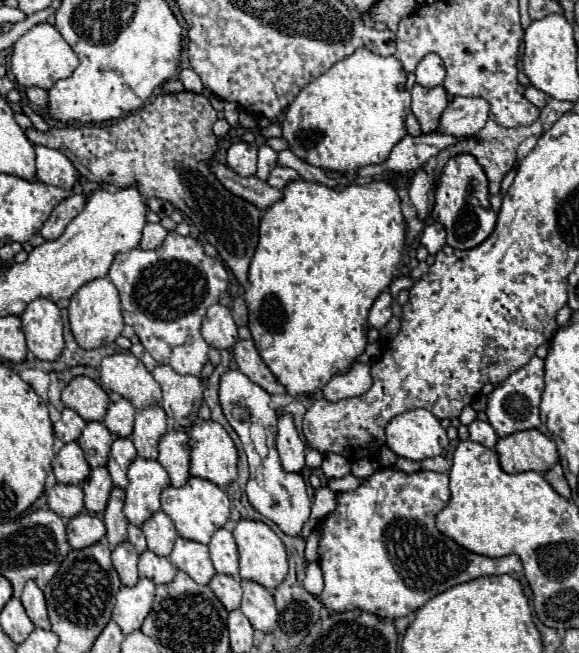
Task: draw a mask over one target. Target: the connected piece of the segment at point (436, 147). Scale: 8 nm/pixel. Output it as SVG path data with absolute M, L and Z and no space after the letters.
M421 134L421 136L405 136L389 154L385 164L381 166L365 166L359 170L359 176L365 178L379 178L381 172L385 170L395 170L395 172L409 172L413 174L419 170L431 156L437 156L443 148L457 144L467 138L457 138L449 134Z

